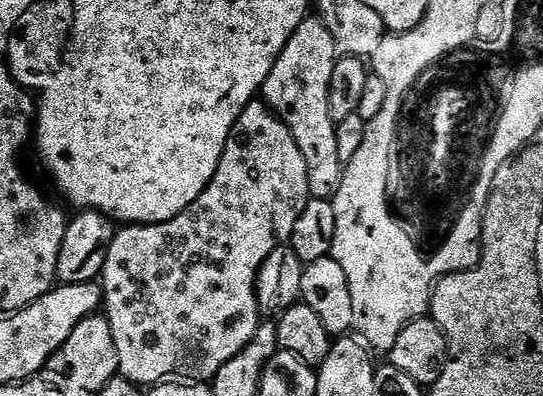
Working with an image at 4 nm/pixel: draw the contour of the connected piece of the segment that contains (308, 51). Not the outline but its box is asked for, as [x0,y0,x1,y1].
[260,16,344,199]

